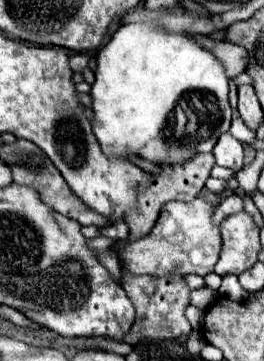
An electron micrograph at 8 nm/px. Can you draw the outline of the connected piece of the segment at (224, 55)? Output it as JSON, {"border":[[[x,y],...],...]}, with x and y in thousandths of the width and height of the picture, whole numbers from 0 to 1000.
{"border":[[[735,97],[735,102],[742,102],[742,119],[758,119],[773,136],[803,141],[803,152],[818,152],[818,163],[833,163],[833,175],[848,175],[864,219],[886,219],[894,208],[924,202],[924,191],[939,180],[939,147],[924,141],[924,130],[864,119],[864,114],[811,114],[773,97]]]}

